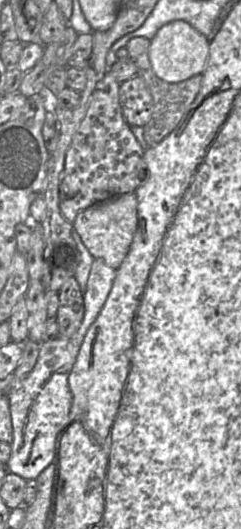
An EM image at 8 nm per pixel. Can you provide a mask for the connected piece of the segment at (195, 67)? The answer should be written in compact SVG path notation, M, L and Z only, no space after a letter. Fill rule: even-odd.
M182 20L171 21L162 26L150 40L149 61L154 73L169 83L185 81L202 75L210 53L210 40Z

